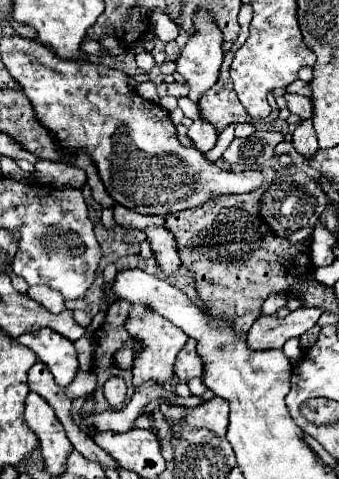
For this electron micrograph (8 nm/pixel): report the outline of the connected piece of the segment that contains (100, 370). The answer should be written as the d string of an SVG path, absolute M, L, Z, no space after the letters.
M113 301L107 309L105 323L93 333L93 367L91 367L91 373L95 373L95 377L99 379L99 385L109 375L119 375L127 383L127 389L129 389L127 399L121 405L117 405L119 409L123 409L131 401L135 387L131 383L131 367L129 369L115 367L113 357L123 347L123 343L133 343L133 353L135 355L141 353L141 343L135 337L131 337L129 331L125 329L127 317L131 315L129 309L131 309L131 303Z

